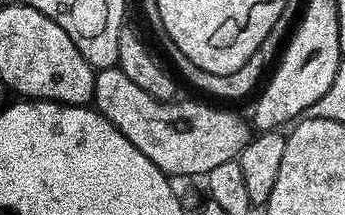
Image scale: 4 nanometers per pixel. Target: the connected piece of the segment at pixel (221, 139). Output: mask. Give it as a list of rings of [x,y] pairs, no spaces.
[[[119,66],[101,67],[96,71],[92,98],[96,110],[105,115],[124,134],[126,141],[142,149],[142,153],[146,153],[146,157],[150,157],[150,161],[154,161],[154,165],[158,165],[158,169],[162,169],[169,177],[207,176],[208,171],[214,169],[214,165],[222,165],[222,161],[237,158],[250,138],[249,120],[245,116],[243,119],[242,116],[227,111],[224,108],[227,106],[211,107],[208,103],[195,103],[192,99],[184,99],[181,103],[156,99],[150,93],[146,93],[146,89],[138,89],[138,85],[134,85],[134,81],[130,81],[130,77],[126,77],[126,73],[122,73]]]

